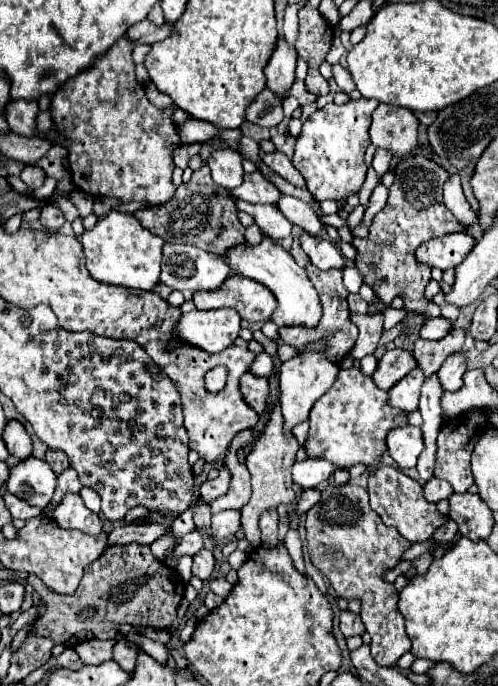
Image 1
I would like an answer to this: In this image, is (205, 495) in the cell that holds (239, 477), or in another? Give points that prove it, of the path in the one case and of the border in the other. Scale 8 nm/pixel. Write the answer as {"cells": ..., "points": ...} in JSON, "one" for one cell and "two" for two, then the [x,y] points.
{"cells":"two","points":[[209,506],[218,497],[224,496],[229,489],[229,471],[223,465],[221,465]]}

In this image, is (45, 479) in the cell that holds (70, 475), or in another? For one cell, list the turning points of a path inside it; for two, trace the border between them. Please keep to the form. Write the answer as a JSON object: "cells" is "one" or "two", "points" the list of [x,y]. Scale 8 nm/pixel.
{"cells":"two","points":[[48,507],[51,503],[51,500],[53,499],[56,490],[57,474]]}

